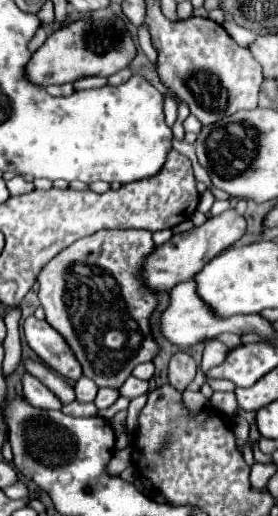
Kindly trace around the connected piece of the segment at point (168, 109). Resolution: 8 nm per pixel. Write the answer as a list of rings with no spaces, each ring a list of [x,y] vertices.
[[[172,95],[164,97],[164,115],[166,115],[166,123],[172,127],[172,123],[176,121],[176,101]]]

